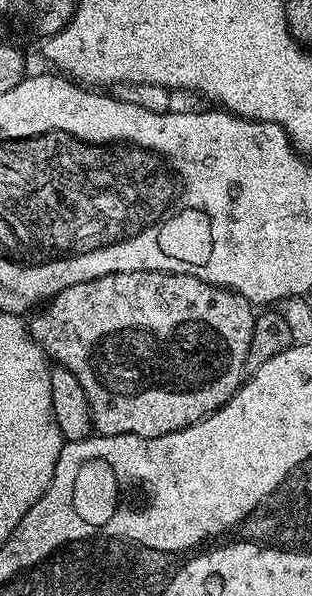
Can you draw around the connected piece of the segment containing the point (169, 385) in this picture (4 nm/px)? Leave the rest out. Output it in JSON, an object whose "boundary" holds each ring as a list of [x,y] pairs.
{"boundary":[[[132,271],[131,273],[109,273],[91,281],[68,286],[64,291],[60,291],[49,301],[45,302],[44,307],[39,308],[29,318],[28,328],[32,339],[42,348],[43,353],[54,365],[64,366],[68,371],[72,371],[72,375],[76,375],[76,379],[80,379],[80,387],[84,387],[84,395],[88,395],[94,428],[101,436],[136,435],[137,437],[159,437],[165,433],[195,425],[196,422],[202,420],[209,413],[215,413],[238,390],[239,385],[244,380],[246,356],[252,339],[255,316],[255,310],[248,299],[244,299],[240,294],[234,293],[230,289],[222,289],[218,285],[204,283],[187,273]]]}

